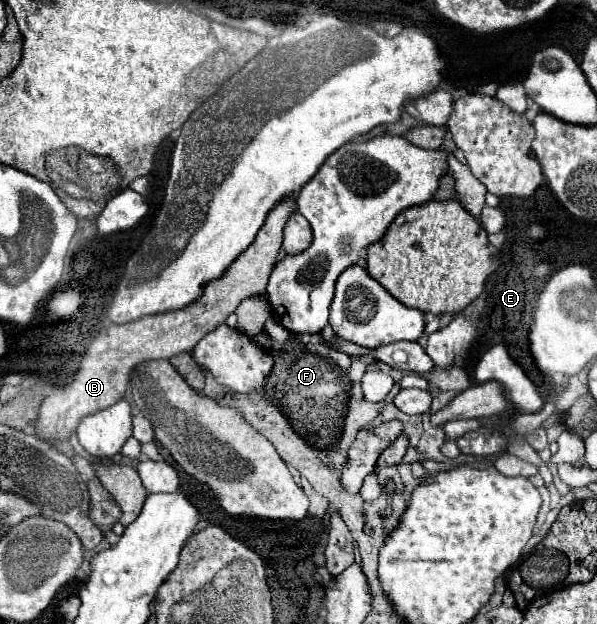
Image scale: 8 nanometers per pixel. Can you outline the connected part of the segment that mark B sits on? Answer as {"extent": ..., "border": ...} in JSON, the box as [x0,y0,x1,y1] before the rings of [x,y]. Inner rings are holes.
{"extent":[34,195,296,445],"border":[[[288,195],[268,213],[254,243],[232,263],[232,269],[228,269],[220,281],[206,285],[204,295],[196,305],[188,305],[188,309],[180,309],[180,313],[164,313],[164,317],[142,317],[128,325],[104,327],[88,345],[86,357],[82,359],[74,379],[64,387],[56,387],[44,399],[34,423],[36,437],[50,445],[54,445],[54,441],[68,441],[84,417],[114,405],[126,395],[130,375],[138,365],[154,359],[170,359],[180,353],[192,353],[196,343],[206,337],[206,333],[220,327],[244,299],[262,295],[282,247],[284,225],[292,213],[296,213],[296,199],[294,195]]]}

